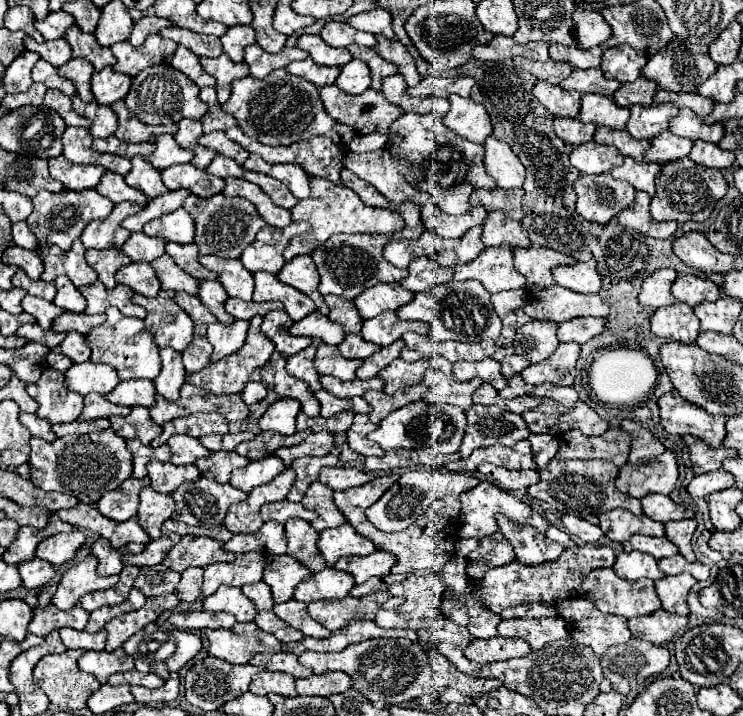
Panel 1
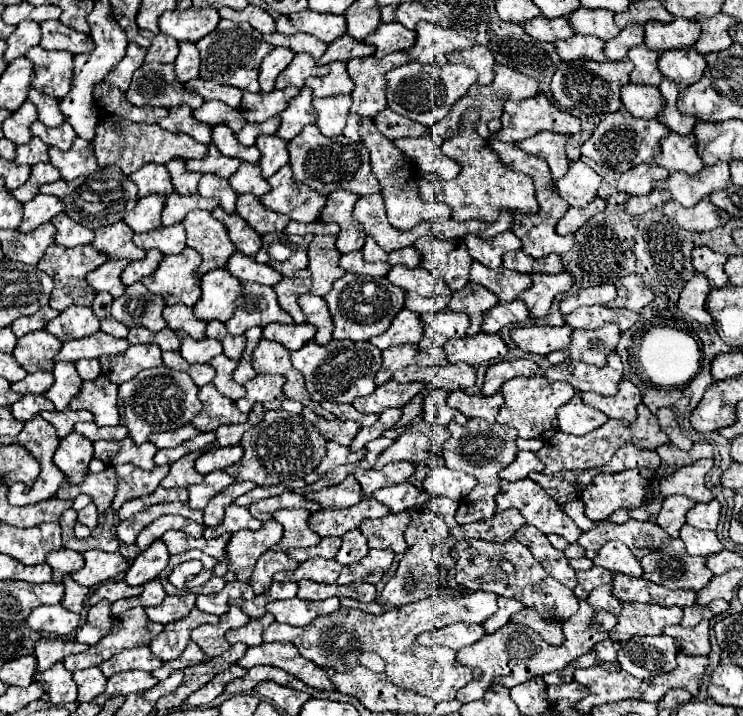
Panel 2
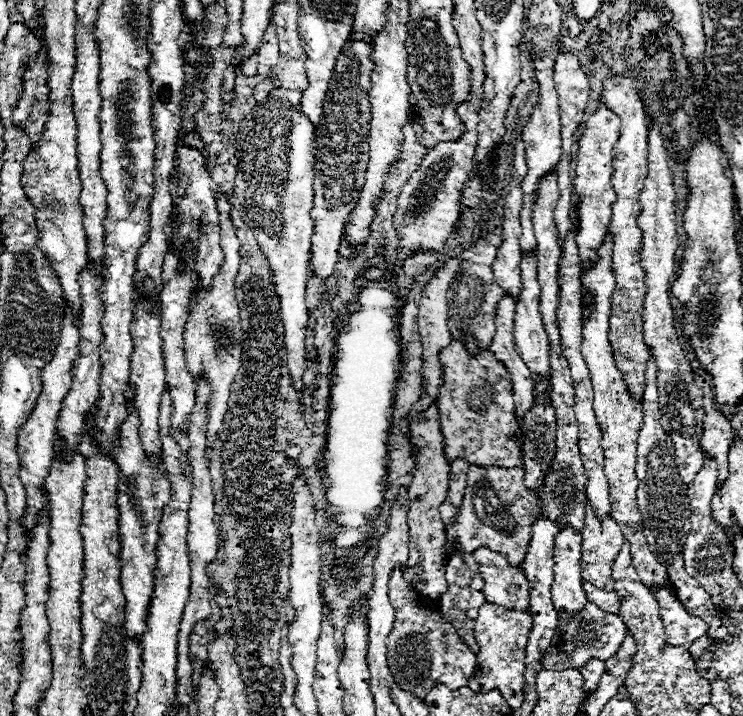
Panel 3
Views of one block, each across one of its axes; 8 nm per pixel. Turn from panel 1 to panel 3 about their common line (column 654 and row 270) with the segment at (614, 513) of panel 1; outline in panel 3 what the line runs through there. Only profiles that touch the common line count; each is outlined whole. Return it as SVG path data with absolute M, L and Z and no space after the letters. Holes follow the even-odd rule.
M528 254L522 256L520 262L520 276L522 276L522 294L516 304L516 314L514 314L514 344L516 350L520 350L522 360L528 364L528 370L536 380L550 380L550 342L542 324L542 314L540 314L540 284L536 280L536 256Z

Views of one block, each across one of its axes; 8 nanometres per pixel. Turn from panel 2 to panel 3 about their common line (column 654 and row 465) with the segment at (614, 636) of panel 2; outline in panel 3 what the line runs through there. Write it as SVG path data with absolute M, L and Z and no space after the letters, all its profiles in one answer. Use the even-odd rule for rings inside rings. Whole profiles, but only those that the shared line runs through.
M608 232L604 244L600 246L598 254L600 260L598 264L588 270L582 276L582 288L590 290L594 294L594 314L584 322L584 360L588 364L590 376L592 376L592 388L594 388L594 414L602 430L602 448L604 448L604 472L610 484L610 498L612 498L612 518L620 526L626 542L630 544L632 560L636 564L636 570L644 584L648 584L650 592L656 592L658 586L670 584L668 572L664 566L660 566L654 558L654 554L648 550L646 538L644 538L644 526L640 518L640 510L636 506L636 488L638 488L638 478L634 474L634 464L636 464L636 438L638 430L642 426L642 406L626 392L624 378L620 370L614 364L614 354L612 354L612 344L606 336L608 332L608 318L610 318L610 296L614 290L614 274L610 268L610 258L612 258L612 236Z

